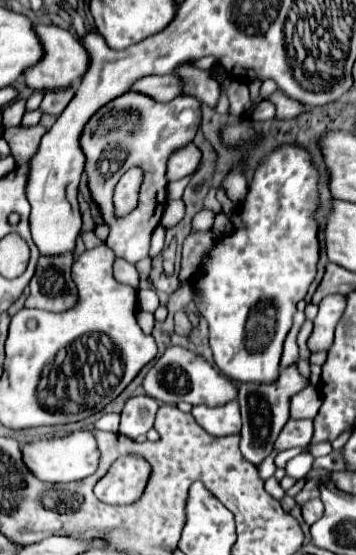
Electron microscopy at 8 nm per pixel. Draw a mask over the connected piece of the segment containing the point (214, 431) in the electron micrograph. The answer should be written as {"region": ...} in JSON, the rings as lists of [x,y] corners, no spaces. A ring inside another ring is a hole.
{"region":[[[237,401],[227,403],[225,407],[203,407],[197,405],[193,407],[193,417],[195,421],[215,437],[227,437],[227,435],[237,435],[241,431],[241,415],[239,415],[239,405]]]}

